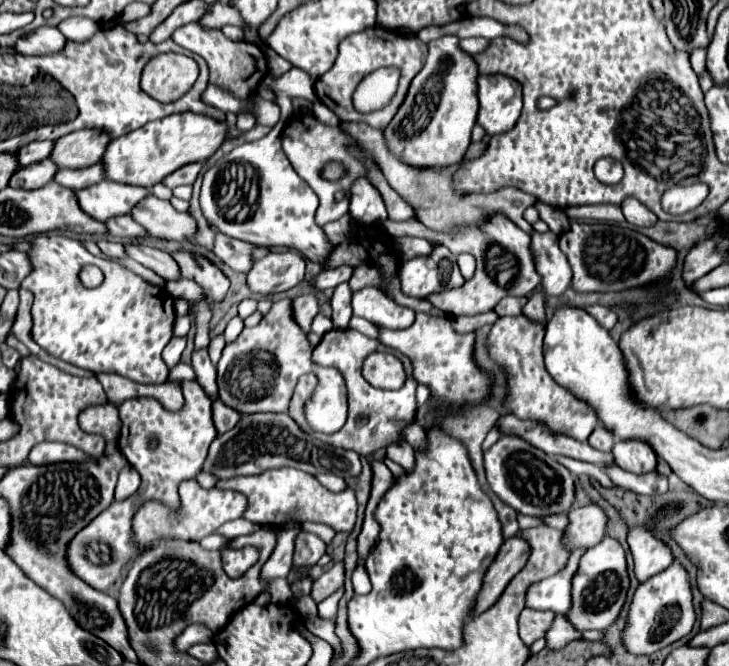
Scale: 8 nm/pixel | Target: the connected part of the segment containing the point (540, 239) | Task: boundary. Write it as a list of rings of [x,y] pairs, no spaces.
[[[534,232],[532,234],[532,250],[536,250],[536,254],[540,254],[540,276],[544,278],[542,286],[546,290],[546,294],[562,296],[572,284],[572,268],[570,268],[566,256],[562,254],[562,250],[558,248],[558,236],[552,232],[546,232],[546,234]]]

